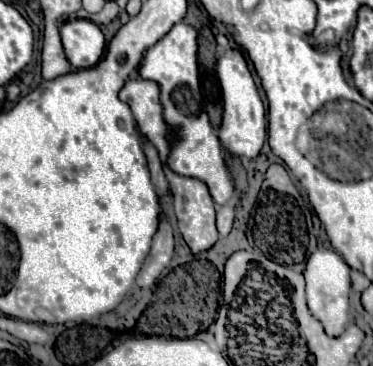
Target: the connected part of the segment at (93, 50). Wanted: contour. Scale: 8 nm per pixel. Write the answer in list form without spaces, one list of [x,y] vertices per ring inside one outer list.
[[[87,19],[63,23],[61,41],[73,69],[93,67],[105,53],[105,37],[101,29]]]

